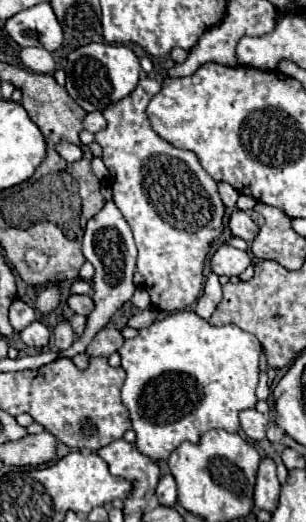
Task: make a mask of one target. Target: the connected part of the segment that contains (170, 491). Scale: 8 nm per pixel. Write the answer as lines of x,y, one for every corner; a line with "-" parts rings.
165,474
157,486
157,498
159,498
159,504
163,506
175,506
177,502
177,484
175,484
175,478
171,474

